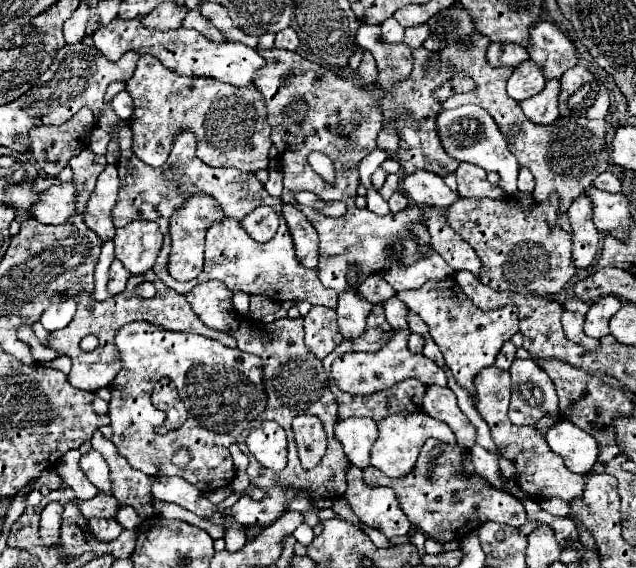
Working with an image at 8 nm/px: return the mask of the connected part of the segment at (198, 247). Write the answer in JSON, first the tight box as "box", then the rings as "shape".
{"box":[168,196,222,280],"shape":[[[196,196],[196,200],[188,200],[176,214],[174,220],[170,220],[170,234],[172,234],[172,252],[170,252],[170,262],[168,262],[168,272],[176,280],[192,280],[200,274],[202,264],[204,264],[204,230],[210,228],[214,220],[220,220],[222,212],[218,212],[218,204],[210,200],[210,196]]]}

